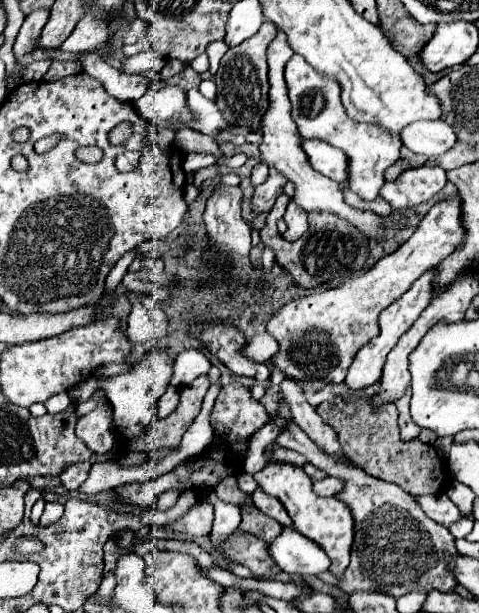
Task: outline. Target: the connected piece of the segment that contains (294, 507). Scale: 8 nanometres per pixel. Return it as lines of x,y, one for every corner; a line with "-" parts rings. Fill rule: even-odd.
267,463
259,473
253,475
259,489
263,489
267,495
279,499
283,503
283,507
287,509
289,517
293,519
293,527
303,533
305,537
309,537
311,541
315,541
331,559
331,567
329,571
333,575
341,575
347,565
349,565
349,553
351,553
351,545
353,545
353,515
351,509
339,501
337,497
319,497
313,491
313,483
311,479
305,475
303,469
289,465
289,463

